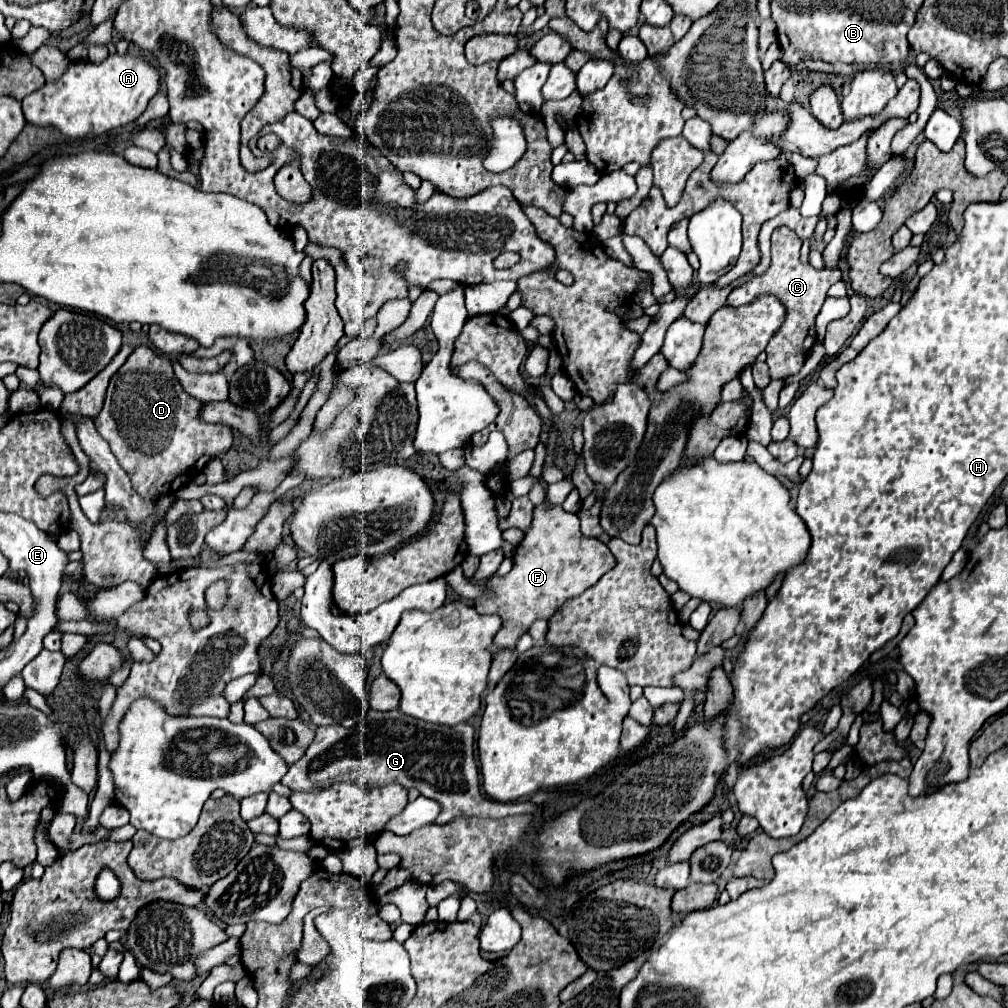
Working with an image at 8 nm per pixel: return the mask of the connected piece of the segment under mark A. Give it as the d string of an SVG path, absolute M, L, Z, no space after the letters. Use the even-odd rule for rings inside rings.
M114 54L102 64L72 62L56 82L44 84L40 90L22 100L24 118L40 128L54 128L72 140L100 136L112 128L134 122L158 92L158 70L138 56Z

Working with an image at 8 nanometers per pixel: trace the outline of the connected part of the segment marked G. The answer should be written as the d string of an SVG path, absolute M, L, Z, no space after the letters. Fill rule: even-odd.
M400 710L390 712L376 712L374 718L368 718L368 722L360 722L352 728L344 726L318 726L316 738L306 750L306 754L288 768L288 774L282 778L282 784L288 786L294 792L312 792L320 788L328 788L340 782L354 782L362 788L380 788L390 782L402 784L404 788L418 788L420 794L426 798L432 798L440 802L442 812L436 824L450 822L458 816L478 816L478 818L502 818L510 814L534 814L538 810L538 804L530 800L514 802L514 804L502 804L494 802L480 790L480 774L474 760L474 726L468 722L456 724L456 726L444 726L444 724L430 724L412 716L402 714Z

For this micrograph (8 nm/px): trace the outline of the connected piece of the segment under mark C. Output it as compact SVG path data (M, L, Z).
M786 226L776 228L772 232L772 264L770 264L770 268L764 274L752 278L750 282L734 288L732 294L728 296L728 306L732 307L748 304L762 294L772 294L784 304L786 322L782 324L782 328L774 334L774 338L766 346L766 354L768 354L766 364L770 366L772 380L784 380L786 376L800 372L800 368L804 366L806 354L810 352L810 348L816 342L814 318L820 312L830 286L842 278L840 270L832 270L832 268L816 270L810 264L802 264L800 262L800 246L802 246L802 240L794 234L794 230L788 230Z

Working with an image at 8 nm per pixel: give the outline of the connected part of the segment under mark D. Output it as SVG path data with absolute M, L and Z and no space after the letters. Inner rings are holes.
M138 346L128 356L124 366L112 376L108 392L106 392L104 408L96 416L96 430L110 444L112 454L118 458L120 466L130 476L132 488L144 500L160 498L160 494L176 494L184 484L190 484L196 478L196 474L202 472L210 456L218 456L230 448L232 444L230 428L224 424L202 422L198 418L200 408L202 408L202 402L196 398L190 398L178 384L172 370L172 360L164 354L154 352L148 346Z

